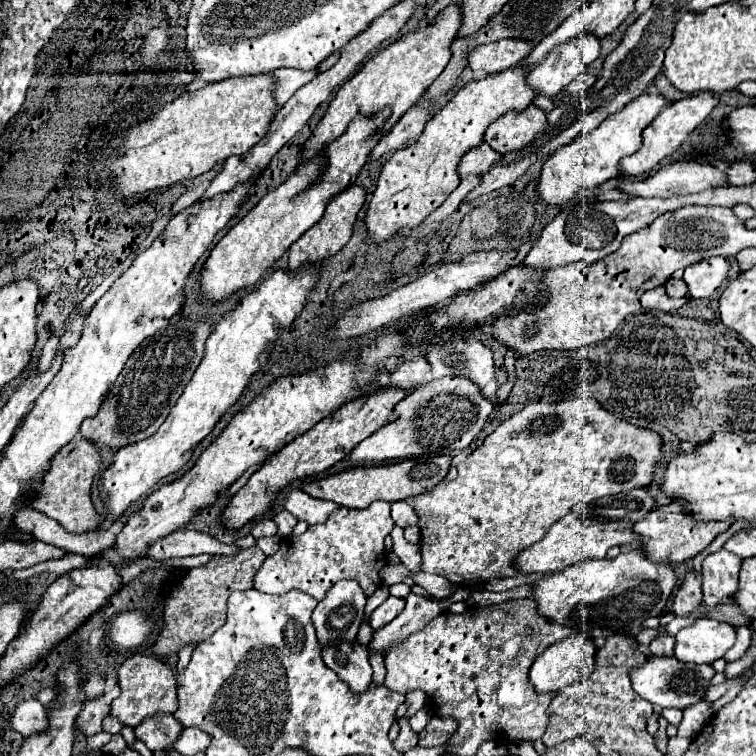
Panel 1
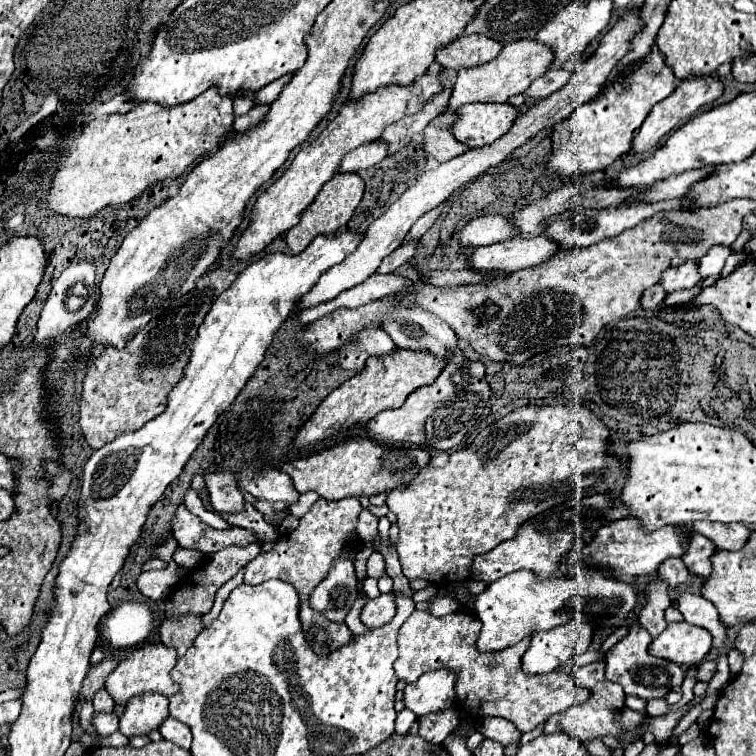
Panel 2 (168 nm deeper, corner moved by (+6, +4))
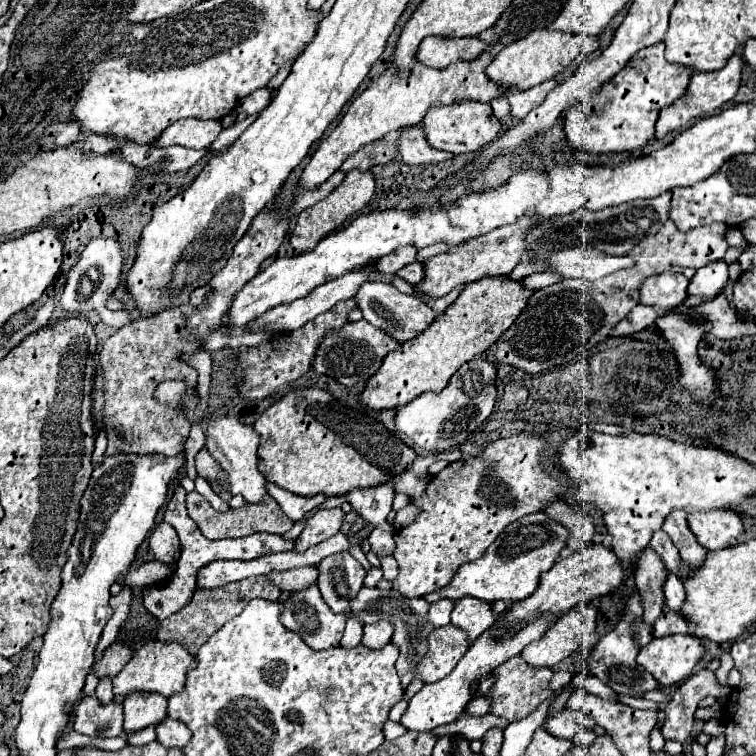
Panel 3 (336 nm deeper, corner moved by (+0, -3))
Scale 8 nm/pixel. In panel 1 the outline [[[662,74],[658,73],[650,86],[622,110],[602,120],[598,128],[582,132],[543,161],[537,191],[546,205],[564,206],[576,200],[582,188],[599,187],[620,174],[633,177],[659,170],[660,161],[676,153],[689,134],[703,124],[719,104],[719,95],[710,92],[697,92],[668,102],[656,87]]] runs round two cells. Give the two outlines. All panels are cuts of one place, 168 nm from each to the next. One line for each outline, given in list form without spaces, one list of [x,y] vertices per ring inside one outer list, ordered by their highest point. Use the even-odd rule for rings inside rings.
[[[662,72],[658,73],[650,86],[640,96],[628,102],[622,110],[610,114],[602,120],[598,128],[582,132],[573,142],[557,148],[552,156],[543,161],[537,191],[540,199],[546,205],[564,206],[564,204],[576,200],[582,188],[599,187],[607,180],[617,178],[620,175],[620,161],[642,147],[643,130],[669,104],[666,97],[656,87],[656,82],[662,74]]]
[[[697,92],[676,100],[676,102],[669,102],[651,124],[643,130],[642,147],[620,161],[620,174],[633,177],[659,170],[660,161],[676,153],[689,134],[707,120],[711,110],[718,104],[719,95],[710,92]]]

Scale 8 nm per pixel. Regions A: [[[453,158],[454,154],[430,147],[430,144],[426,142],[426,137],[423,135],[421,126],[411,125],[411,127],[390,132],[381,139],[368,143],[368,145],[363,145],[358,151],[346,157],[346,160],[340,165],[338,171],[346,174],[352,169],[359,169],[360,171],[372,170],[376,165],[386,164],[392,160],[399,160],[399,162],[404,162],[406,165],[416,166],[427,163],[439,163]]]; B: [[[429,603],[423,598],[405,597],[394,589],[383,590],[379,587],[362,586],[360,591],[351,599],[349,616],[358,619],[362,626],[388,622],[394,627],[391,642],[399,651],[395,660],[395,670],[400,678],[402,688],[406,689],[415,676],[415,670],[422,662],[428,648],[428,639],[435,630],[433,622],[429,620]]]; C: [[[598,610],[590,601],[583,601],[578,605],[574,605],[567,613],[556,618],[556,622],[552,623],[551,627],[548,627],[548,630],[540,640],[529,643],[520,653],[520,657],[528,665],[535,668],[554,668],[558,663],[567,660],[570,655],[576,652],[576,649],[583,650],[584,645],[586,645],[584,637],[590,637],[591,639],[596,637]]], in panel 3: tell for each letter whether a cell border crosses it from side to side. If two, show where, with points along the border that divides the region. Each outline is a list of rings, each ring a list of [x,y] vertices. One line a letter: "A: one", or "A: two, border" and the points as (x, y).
A: two, border (399, 130), (395, 138), (395, 155), (397, 159)
B: one
C: one

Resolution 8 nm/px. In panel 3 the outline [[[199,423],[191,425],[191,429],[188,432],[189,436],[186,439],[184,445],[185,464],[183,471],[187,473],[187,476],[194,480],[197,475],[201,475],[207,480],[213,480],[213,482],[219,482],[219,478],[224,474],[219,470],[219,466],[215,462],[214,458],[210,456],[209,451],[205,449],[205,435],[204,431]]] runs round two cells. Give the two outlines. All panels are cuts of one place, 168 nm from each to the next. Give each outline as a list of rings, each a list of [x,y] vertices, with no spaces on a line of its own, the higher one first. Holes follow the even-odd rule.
[[[195,423],[191,425],[191,429],[188,432],[189,436],[186,439],[186,443],[184,445],[184,453],[185,453],[185,464],[183,466],[183,471],[187,473],[187,476],[194,480],[197,477],[198,471],[196,471],[195,467],[195,455],[198,453],[200,449],[205,448],[205,435],[204,431],[199,423]]]
[[[200,449],[198,453],[196,453],[195,459],[195,469],[198,471],[197,474],[201,475],[201,477],[218,483],[219,478],[224,476],[223,472],[219,470],[219,466],[215,462],[214,458],[210,456],[207,449]]]

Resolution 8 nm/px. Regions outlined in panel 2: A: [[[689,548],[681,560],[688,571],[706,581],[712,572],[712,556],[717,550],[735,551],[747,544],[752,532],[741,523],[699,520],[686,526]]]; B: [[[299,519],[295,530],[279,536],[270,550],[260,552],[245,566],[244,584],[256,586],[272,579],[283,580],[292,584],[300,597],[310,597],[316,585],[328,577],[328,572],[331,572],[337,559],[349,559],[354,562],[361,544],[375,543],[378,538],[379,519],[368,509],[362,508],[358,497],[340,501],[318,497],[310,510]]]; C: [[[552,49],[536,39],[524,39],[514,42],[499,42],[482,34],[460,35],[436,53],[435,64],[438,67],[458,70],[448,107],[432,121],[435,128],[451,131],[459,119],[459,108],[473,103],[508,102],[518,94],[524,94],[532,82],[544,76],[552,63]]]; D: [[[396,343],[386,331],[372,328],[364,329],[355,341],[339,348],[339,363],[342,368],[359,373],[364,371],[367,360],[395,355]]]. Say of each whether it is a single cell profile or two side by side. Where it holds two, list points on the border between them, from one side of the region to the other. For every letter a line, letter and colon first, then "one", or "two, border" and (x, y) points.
A: two, border (691, 525), (693, 529), (706, 536), (719, 549)
B: two, border (364, 508), (357, 516), (357, 525), (354, 531), (362, 542)
C: two, border (505, 43), (494, 59), (478, 66), (466, 67), (458, 71)
D: one

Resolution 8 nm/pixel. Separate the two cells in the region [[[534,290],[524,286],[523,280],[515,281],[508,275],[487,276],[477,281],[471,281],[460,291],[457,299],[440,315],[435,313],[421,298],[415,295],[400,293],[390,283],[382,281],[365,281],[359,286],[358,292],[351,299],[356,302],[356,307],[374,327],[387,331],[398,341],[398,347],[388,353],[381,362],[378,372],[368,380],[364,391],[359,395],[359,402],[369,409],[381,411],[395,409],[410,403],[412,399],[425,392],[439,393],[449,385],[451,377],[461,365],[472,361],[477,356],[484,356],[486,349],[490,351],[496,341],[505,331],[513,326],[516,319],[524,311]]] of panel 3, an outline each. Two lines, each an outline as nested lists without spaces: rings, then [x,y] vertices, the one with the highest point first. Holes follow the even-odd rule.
[[[508,275],[487,276],[471,281],[457,299],[430,326],[388,353],[378,372],[368,380],[359,402],[369,409],[395,409],[425,392],[439,393],[449,385],[461,365],[490,351],[524,311],[534,290]]]
[[[365,281],[351,299],[356,302],[356,307],[361,311],[363,319],[366,319],[374,327],[387,331],[388,335],[398,341],[398,344],[420,334],[430,326],[430,322],[434,321],[437,316],[437,313],[430,309],[424,301],[421,301],[421,298],[400,293],[394,285],[382,281]]]

